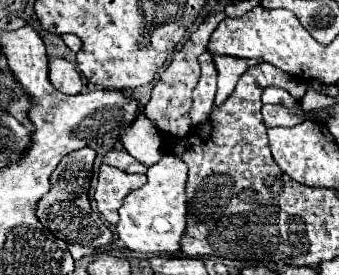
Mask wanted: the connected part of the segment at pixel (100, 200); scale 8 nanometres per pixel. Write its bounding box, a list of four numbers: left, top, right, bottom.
[95,164,147,224]

